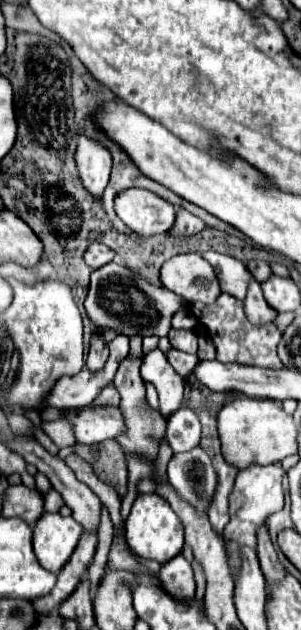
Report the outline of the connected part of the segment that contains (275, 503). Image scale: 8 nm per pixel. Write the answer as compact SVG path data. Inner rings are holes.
M250 465L242 469L236 477L234 489L230 493L230 523L224 529L226 539L226 553L228 553L228 565L230 569L238 571L240 561L240 549L242 547L256 547L256 529L266 521L272 513L284 507L284 489L282 489L282 477L284 469L280 465Z

